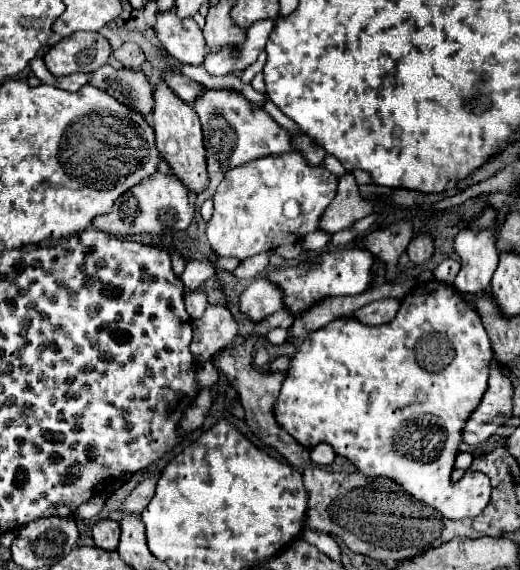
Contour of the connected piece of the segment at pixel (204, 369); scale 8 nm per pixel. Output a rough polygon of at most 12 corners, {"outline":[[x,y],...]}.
{"outline":[[211,362],[197,370],[199,390],[217,382],[217,370]]}

